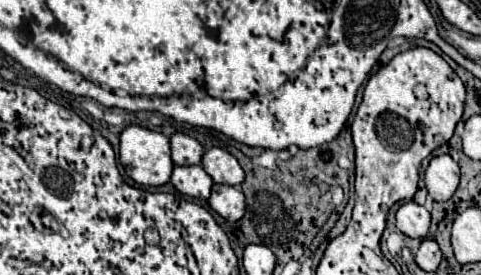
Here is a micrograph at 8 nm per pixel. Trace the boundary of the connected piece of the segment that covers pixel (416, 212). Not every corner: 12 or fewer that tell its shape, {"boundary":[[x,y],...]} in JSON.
{"boundary":[[408,201],[396,211],[396,227],[422,239],[430,229],[426,207]]}

